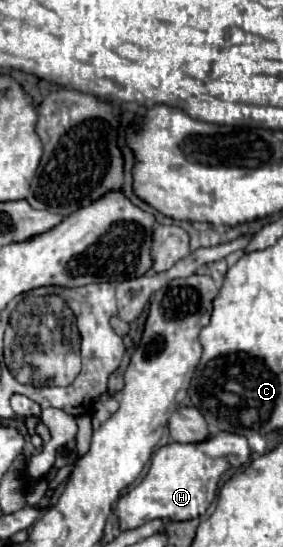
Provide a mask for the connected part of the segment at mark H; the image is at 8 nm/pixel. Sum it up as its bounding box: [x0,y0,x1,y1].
[117,431,249,529]

